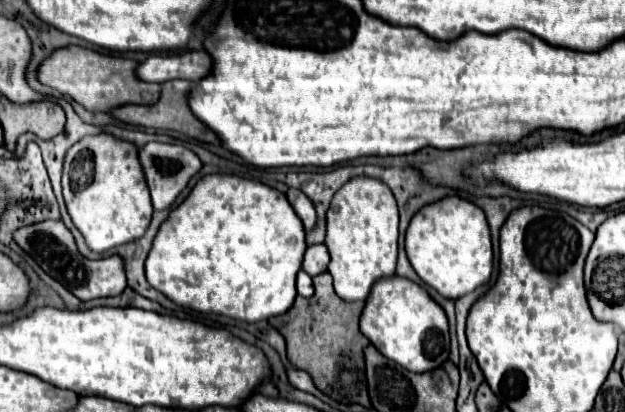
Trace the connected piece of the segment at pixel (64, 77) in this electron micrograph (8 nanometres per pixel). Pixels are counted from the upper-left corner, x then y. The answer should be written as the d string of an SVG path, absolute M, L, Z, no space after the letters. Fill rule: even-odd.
M66 46L46 58L38 70L42 84L74 98L90 112L112 112L124 104L154 104L160 98L160 84L142 82L136 76L138 62L128 58L106 56L82 46Z

